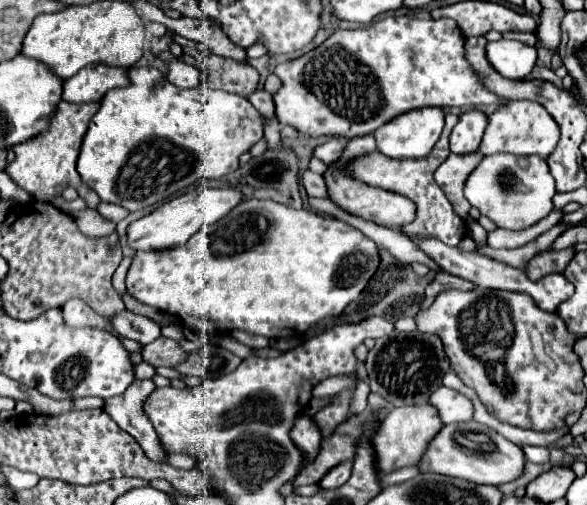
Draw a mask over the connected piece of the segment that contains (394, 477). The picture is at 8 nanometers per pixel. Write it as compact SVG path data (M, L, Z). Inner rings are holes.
M411 466L411 468L407 468L407 470L395 470L395 472L391 472L389 476L383 476L383 480L381 480L381 486L399 484L399 482L403 482L403 480L409 480L409 478L413 478L415 474L419 474L419 468L417 468L417 466Z

